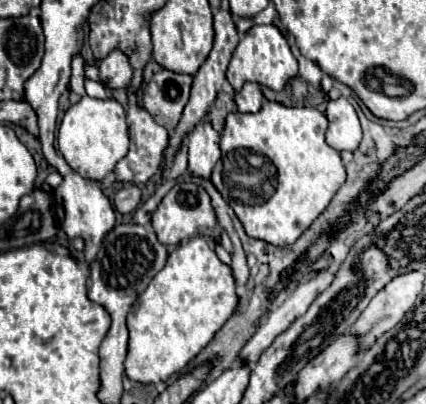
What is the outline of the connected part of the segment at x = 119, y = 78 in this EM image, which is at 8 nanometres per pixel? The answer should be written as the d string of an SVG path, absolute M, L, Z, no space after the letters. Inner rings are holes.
M121 49L111 51L103 61L97 63L101 79L113 89L127 89L133 81L133 67L129 55Z

